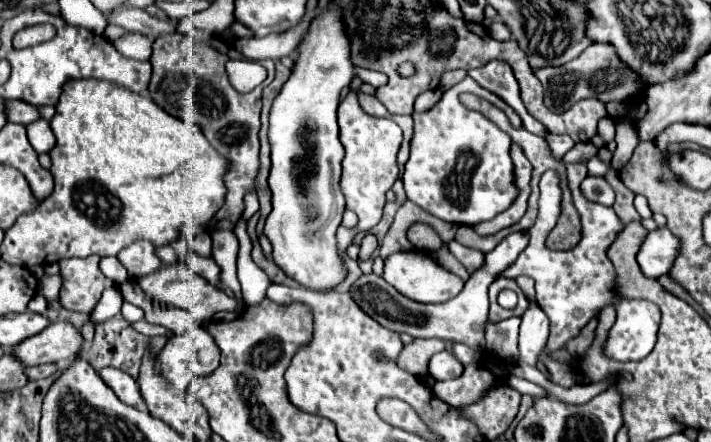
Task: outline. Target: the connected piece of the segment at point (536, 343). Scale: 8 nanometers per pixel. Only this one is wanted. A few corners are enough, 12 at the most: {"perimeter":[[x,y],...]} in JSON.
{"perimeter":[[532,301],[520,319],[520,361],[536,365],[548,317]]}

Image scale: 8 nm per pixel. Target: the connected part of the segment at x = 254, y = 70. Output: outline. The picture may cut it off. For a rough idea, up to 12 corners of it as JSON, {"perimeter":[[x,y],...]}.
{"perimeter":[[228,61],[230,83],[242,93],[266,79],[256,61]]}

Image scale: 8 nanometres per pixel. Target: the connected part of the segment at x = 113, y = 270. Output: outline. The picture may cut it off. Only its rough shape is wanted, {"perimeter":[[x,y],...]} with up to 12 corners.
{"perimeter":[[115,256],[102,257],[99,267],[106,277],[121,284],[126,268]]}

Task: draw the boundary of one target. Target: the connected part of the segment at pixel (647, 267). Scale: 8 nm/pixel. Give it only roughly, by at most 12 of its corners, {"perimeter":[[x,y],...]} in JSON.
{"perimeter":[[666,227],[650,231],[638,253],[646,277],[668,273],[680,239]]}

